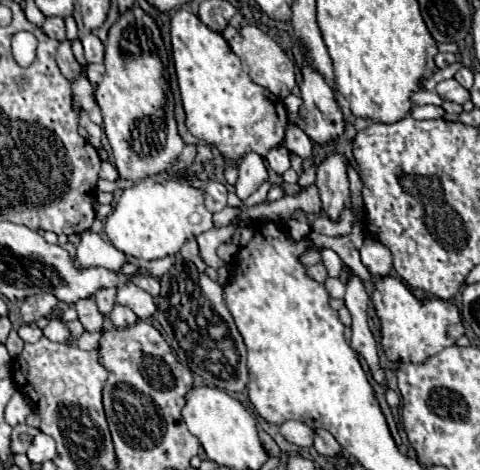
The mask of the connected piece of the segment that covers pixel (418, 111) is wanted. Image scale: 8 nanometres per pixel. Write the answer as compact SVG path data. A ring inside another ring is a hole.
M412 106L412 116L416 120L428 120L428 118L442 118L444 108L442 106Z

